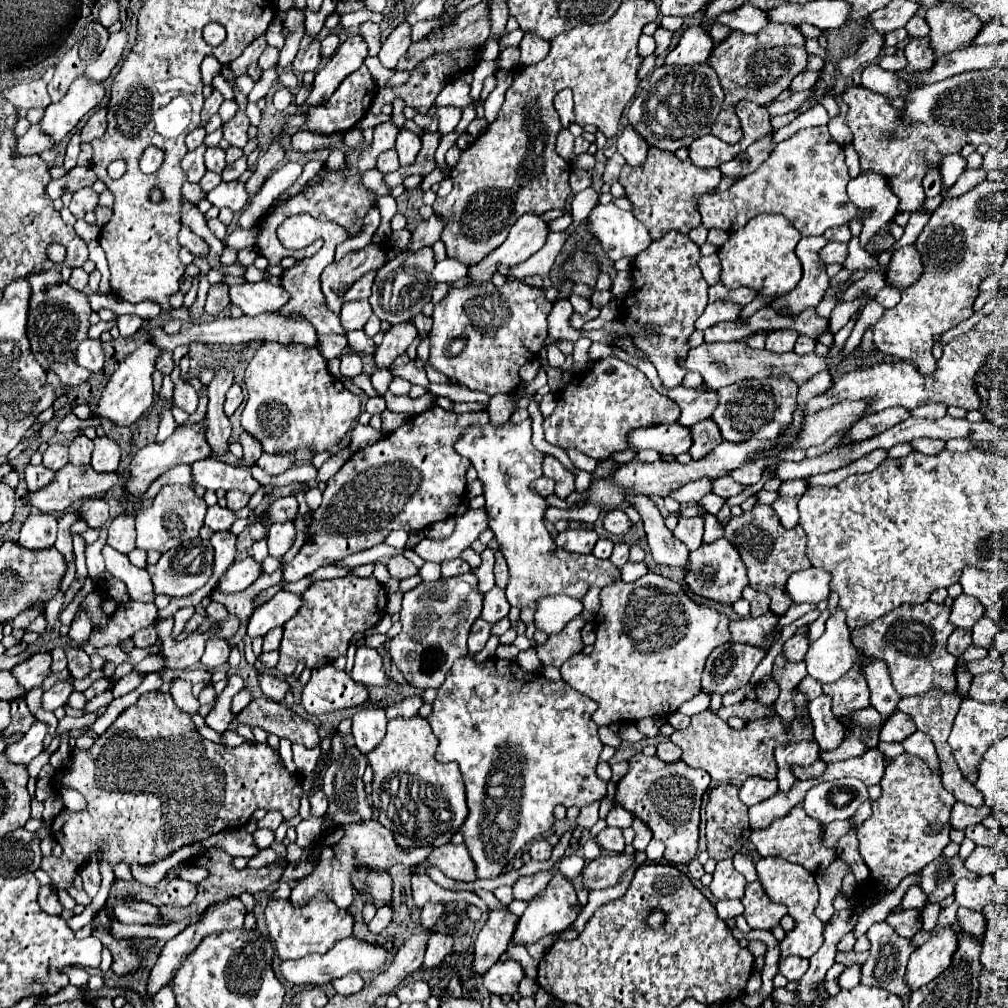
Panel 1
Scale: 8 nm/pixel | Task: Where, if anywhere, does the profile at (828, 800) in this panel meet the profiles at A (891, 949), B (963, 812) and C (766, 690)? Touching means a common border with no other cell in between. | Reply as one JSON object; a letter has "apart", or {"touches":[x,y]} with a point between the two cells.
{"A":"apart","B":"apart","C":"apart"}

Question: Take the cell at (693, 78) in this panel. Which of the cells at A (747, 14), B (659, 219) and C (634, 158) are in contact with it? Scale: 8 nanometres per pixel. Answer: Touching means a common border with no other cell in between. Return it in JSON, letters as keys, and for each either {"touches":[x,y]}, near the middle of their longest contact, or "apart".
{"A":"apart","B":{"touches":[662,149]},"C":{"touches":[640,135]}}

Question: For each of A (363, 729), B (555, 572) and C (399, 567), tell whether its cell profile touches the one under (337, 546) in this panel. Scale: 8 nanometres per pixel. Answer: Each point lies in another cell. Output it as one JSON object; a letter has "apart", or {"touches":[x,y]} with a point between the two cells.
{"A":"apart","B":{"touches":[460,436]},"C":"apart"}

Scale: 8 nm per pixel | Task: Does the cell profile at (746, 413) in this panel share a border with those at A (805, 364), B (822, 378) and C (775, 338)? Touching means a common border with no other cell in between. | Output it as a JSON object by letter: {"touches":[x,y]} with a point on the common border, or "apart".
{"A":{"touches":[761,379]},"B":{"touches":[797,395]},"C":"apart"}

